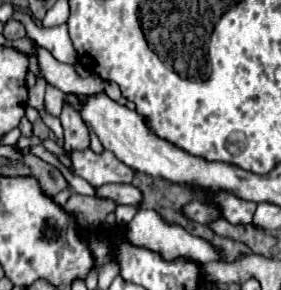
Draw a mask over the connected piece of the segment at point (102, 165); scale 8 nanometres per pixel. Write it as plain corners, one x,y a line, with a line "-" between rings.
92,150
72,152
72,164
74,164
74,174
82,176
96,188
110,182
130,184
134,176
132,168
116,160
116,156
112,156
112,152
108,150
104,150
102,154
94,154

